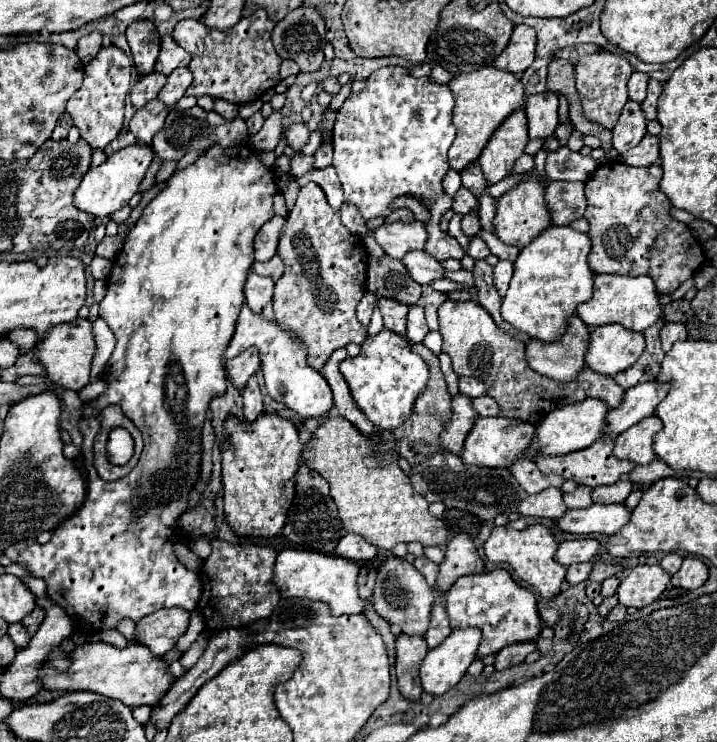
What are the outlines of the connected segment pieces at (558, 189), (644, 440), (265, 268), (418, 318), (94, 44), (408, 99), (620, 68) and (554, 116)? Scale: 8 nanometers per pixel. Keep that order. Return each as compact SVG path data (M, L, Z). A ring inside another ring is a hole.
M549 182L545 200L551 212L551 220L557 226L567 226L573 220L583 218L587 208L583 182Z
M657 416L643 418L615 438L615 456L621 460L631 460L633 464L649 464L655 458L653 438L663 428Z
M273 256L267 262L255 262L253 268L251 268L251 272L259 274L259 276L269 276L269 278L277 280L281 276L281 272L283 272L283 262L281 262L279 256Z
M409 306L409 314L407 314L407 340L417 344L417 342L423 342L425 334L429 332L429 326L425 322L425 316L423 316L423 308L421 306Z
M91 32L91 34L87 34L87 36L83 36L83 38L79 40L75 52L77 52L77 56L81 58L81 62L87 64L93 56L97 56L99 48L101 48L101 34L99 34L99 32Z
M403 66L379 68L369 76L367 88L361 94L351 94L345 100L333 128L333 166L343 184L345 200L355 204L367 222L377 216L389 216L397 196L411 196L419 202L435 202L445 196L443 178L451 170L447 152L455 140L455 126L451 120L453 106L453 92L445 84L437 84L429 78L415 78Z
M595 52L595 54L583 56L575 66L575 82L577 82L577 92L581 96L581 102L583 102L585 116L589 116L589 120L611 130L615 126L625 102L629 100L627 80L631 74L633 74L633 66L619 54Z
M541 92L529 96L525 106L527 120L529 120L529 138L545 140L555 134L555 128L559 124L557 108L559 102L557 102L557 94L553 92Z

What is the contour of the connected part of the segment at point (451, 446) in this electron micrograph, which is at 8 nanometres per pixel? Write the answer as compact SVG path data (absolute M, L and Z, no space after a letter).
M453 396L453 420L447 424L445 432L441 434L441 446L453 454L459 454L463 450L465 436L471 432L475 420L477 420L477 410L473 408L473 402L469 396Z

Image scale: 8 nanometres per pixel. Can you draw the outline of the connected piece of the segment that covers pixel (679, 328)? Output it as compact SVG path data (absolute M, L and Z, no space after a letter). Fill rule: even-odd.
M667 322L659 334L661 338L661 344L663 344L663 352L669 352L671 346L677 342L677 340L687 340L687 330L685 330L685 324L673 324L673 322Z

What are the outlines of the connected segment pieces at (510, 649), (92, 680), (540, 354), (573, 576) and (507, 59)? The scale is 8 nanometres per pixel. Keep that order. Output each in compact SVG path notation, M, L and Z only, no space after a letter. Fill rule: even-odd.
M515 642L515 644L509 644L505 646L503 650L497 652L495 656L495 668L497 670L503 670L503 668L509 668L513 664L521 664L525 660L527 654L535 652L537 650L537 642Z
M85 642L75 646L67 656L71 668L67 672L59 672L49 664L41 664L37 668L41 686L47 690L63 690L63 692L97 692L101 696L121 700L129 708L139 704L157 704L165 696L165 692L175 682L173 676L167 674L167 664L155 656L143 644L129 644L125 648L115 648L107 642Z
M573 314L569 332L557 344L541 344L531 340L527 344L527 362L539 374L557 382L571 382L585 368L585 354L589 342L589 328Z
M589 562L589 564L573 564L573 566L567 568L567 578L565 578L565 580L567 580L571 586L581 584L581 582L589 580L591 570L593 570L593 564L591 564L591 562Z
M515 26L505 52L501 52L501 56L497 56L493 66L513 72L513 74L521 74L531 66L533 58L535 58L533 28L531 26Z

